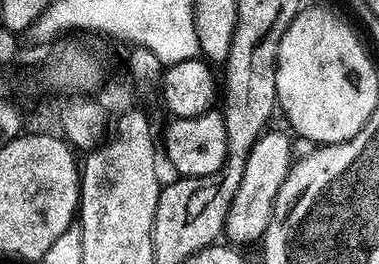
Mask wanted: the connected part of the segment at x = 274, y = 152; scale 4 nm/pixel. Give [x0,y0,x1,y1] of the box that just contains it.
[225,128,292,242]

